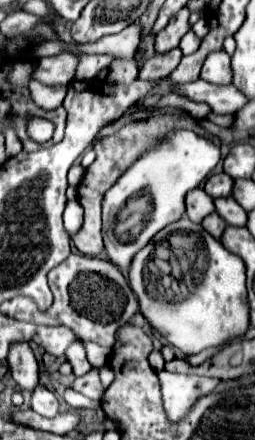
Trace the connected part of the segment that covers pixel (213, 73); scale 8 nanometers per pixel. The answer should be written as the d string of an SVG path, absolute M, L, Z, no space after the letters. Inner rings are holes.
M212 51L208 53L200 77L208 83L224 83L228 85L232 81L232 71L230 71L230 55L226 51Z

